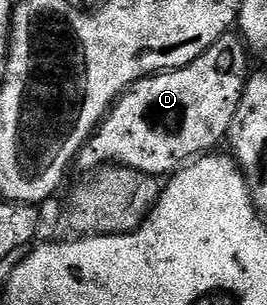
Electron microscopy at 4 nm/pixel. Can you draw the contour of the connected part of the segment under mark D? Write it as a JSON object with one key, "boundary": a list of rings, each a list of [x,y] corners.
{"boundary":[[[228,31],[221,39],[217,39],[217,43],[213,43],[213,47],[209,47],[209,51],[193,59],[193,63],[172,69],[170,73],[155,73],[152,77],[141,79],[122,93],[107,112],[106,119],[91,134],[77,158],[78,168],[86,171],[117,164],[163,179],[178,173],[184,165],[210,154],[214,150],[211,148],[231,132],[233,115],[237,115],[241,95],[247,86],[247,57],[249,50],[242,36]]]}

